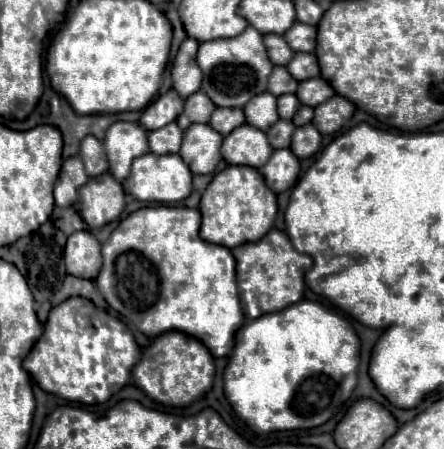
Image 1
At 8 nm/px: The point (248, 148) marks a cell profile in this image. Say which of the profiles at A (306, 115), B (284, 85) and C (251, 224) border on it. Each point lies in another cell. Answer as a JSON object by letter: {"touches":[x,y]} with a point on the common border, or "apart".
{"A":"apart","B":"apart","C":{"touches":[244,165]}}

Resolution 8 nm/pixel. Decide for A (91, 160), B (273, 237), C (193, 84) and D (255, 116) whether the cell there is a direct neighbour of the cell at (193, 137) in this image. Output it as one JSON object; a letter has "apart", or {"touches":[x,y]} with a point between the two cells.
{"A":"apart","B":"apart","C":"apart","D":"apart"}

